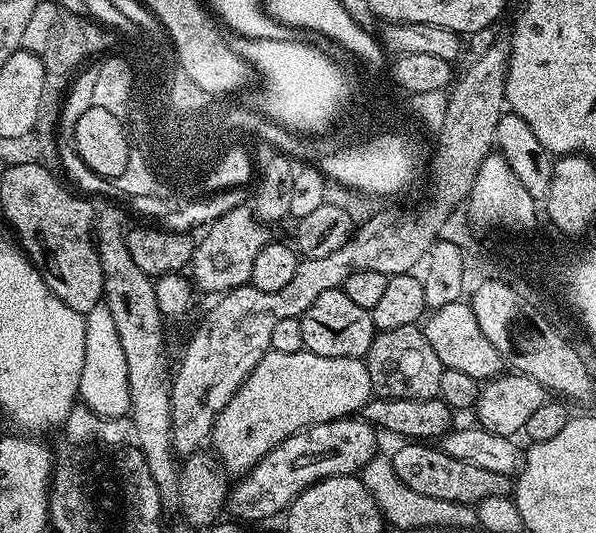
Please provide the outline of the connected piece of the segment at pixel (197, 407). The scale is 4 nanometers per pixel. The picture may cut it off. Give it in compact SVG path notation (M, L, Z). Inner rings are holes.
M506 44L491 45L463 74L454 78L447 97L447 110L444 121L438 130L439 146L433 149L430 159L429 183L431 190L427 198L416 209L387 209L384 213L375 213L363 226L361 224L354 230L350 240L339 247L337 251L330 252L320 258L306 258L300 260L297 272L293 279L281 291L261 291L257 286L250 283L231 289L218 298L219 301L203 317L203 322L196 329L179 361L179 370L174 371L173 380L170 382L171 394L171 423L172 439L171 447L180 458L187 458L195 452L202 450L210 442L211 432L215 421L219 418L229 399L241 387L247 376L257 367L257 363L263 358L263 354L271 349L273 339L273 327L280 319L302 318L309 307L313 307L313 299L324 291L338 289L353 275L353 271L381 271L381 275L387 278L398 273L410 273L416 267L415 264L422 262L431 252L436 241L440 240L443 228L451 217L455 208L462 206L467 200L473 187L473 179L477 179L477 171L481 171L481 163L493 152L493 146L497 141L497 125L505 112L507 105L507 58L509 49Z

